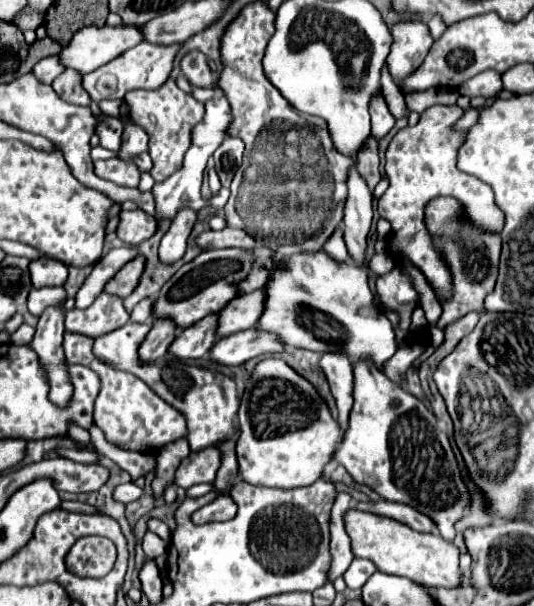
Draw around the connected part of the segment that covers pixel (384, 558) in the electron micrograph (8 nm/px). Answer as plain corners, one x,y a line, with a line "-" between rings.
351,509
345,515
345,529
351,537
353,555
371,559
381,573
407,577
423,587
451,589
461,585
461,569
459,569
461,551
453,543
445,541
439,533
419,533
413,531
411,527
405,527
399,521
375,513
363,513
357,509

